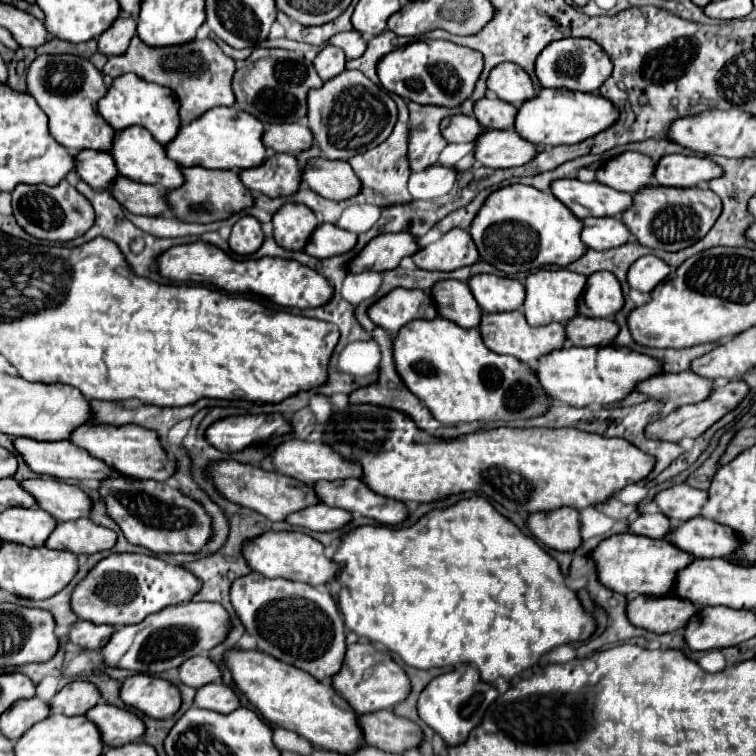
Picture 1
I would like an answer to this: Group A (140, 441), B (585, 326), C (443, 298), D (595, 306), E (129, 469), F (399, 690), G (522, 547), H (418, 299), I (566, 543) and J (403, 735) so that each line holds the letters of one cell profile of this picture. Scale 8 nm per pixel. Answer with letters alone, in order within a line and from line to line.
A E
B
C
D
F
G
H
I
J

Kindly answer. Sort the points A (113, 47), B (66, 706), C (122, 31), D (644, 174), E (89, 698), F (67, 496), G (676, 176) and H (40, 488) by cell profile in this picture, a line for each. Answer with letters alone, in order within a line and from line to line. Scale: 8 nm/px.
A C
B E
D
F H
G

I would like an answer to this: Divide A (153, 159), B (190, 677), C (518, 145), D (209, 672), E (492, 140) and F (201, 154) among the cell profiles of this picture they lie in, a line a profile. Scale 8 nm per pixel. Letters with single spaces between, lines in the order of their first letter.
A
B D
C E
F

